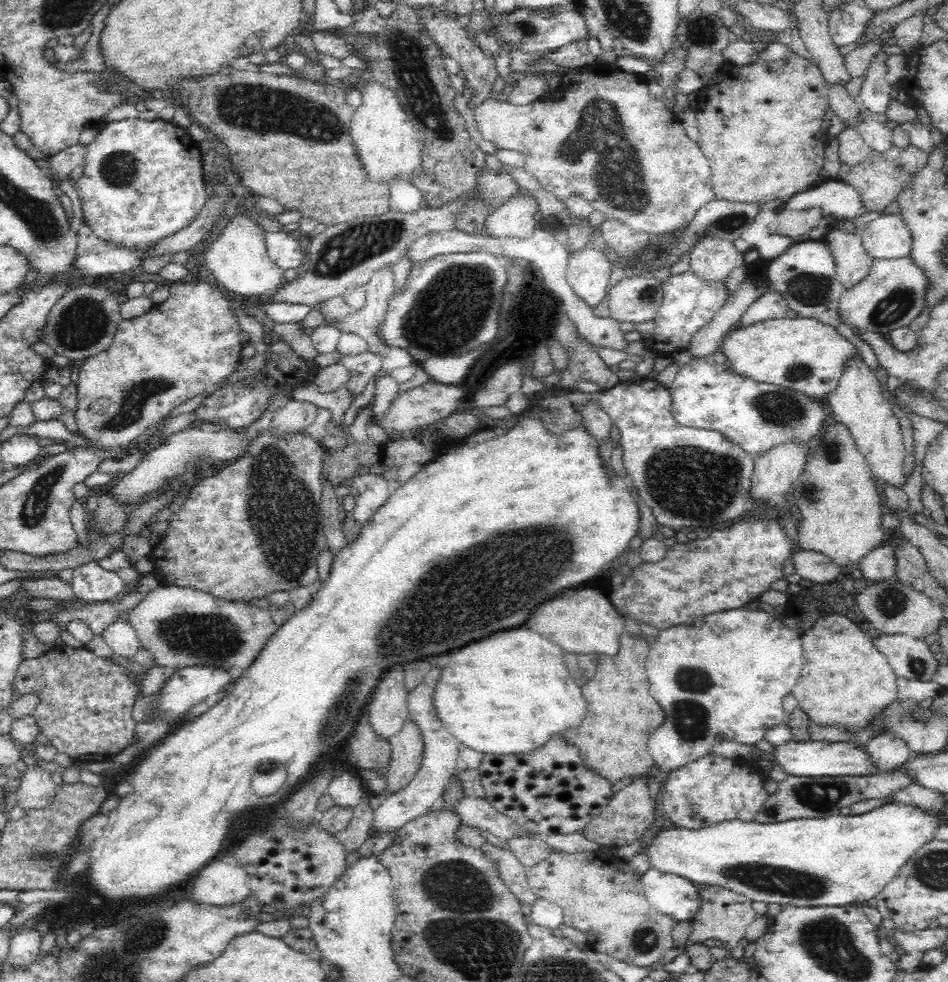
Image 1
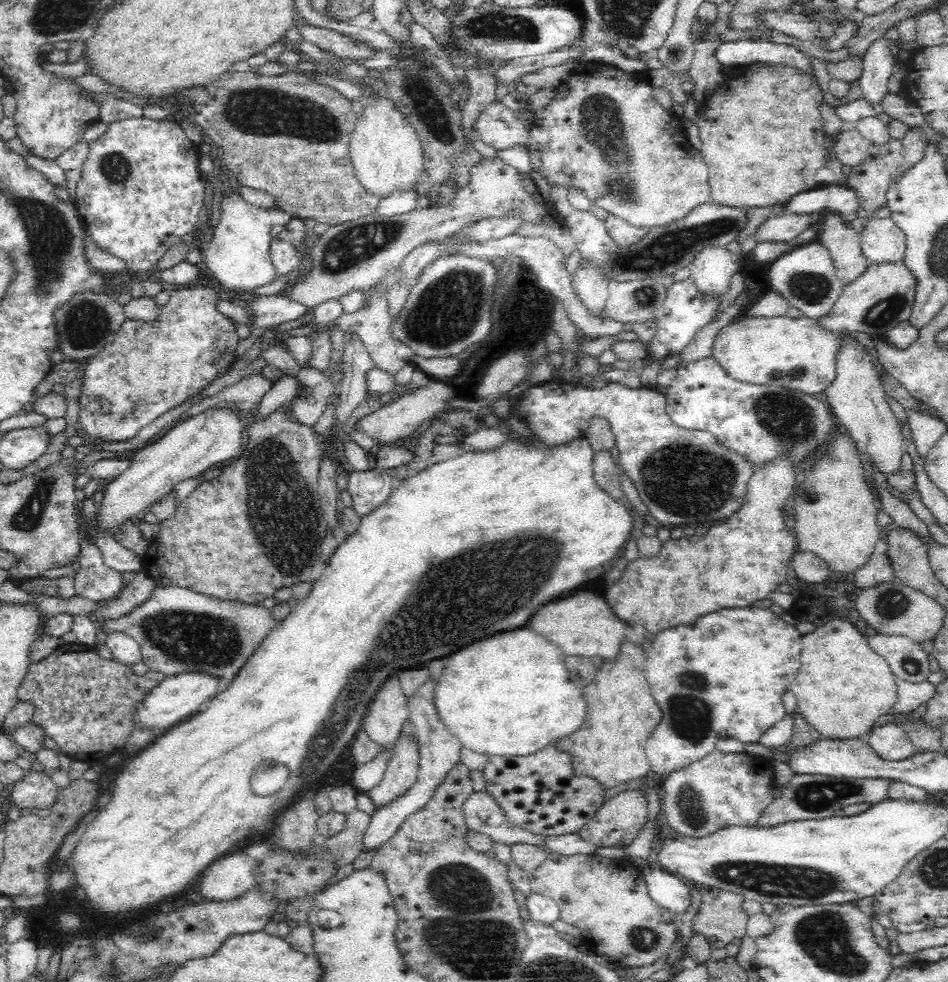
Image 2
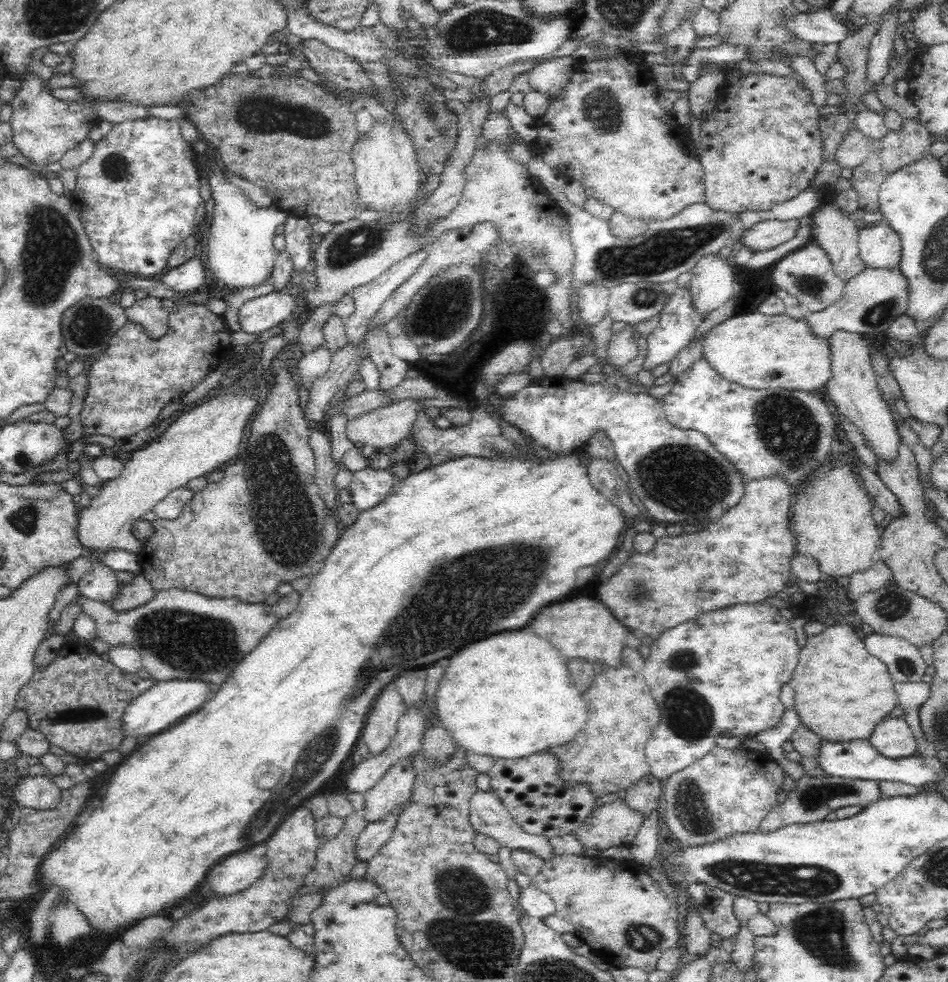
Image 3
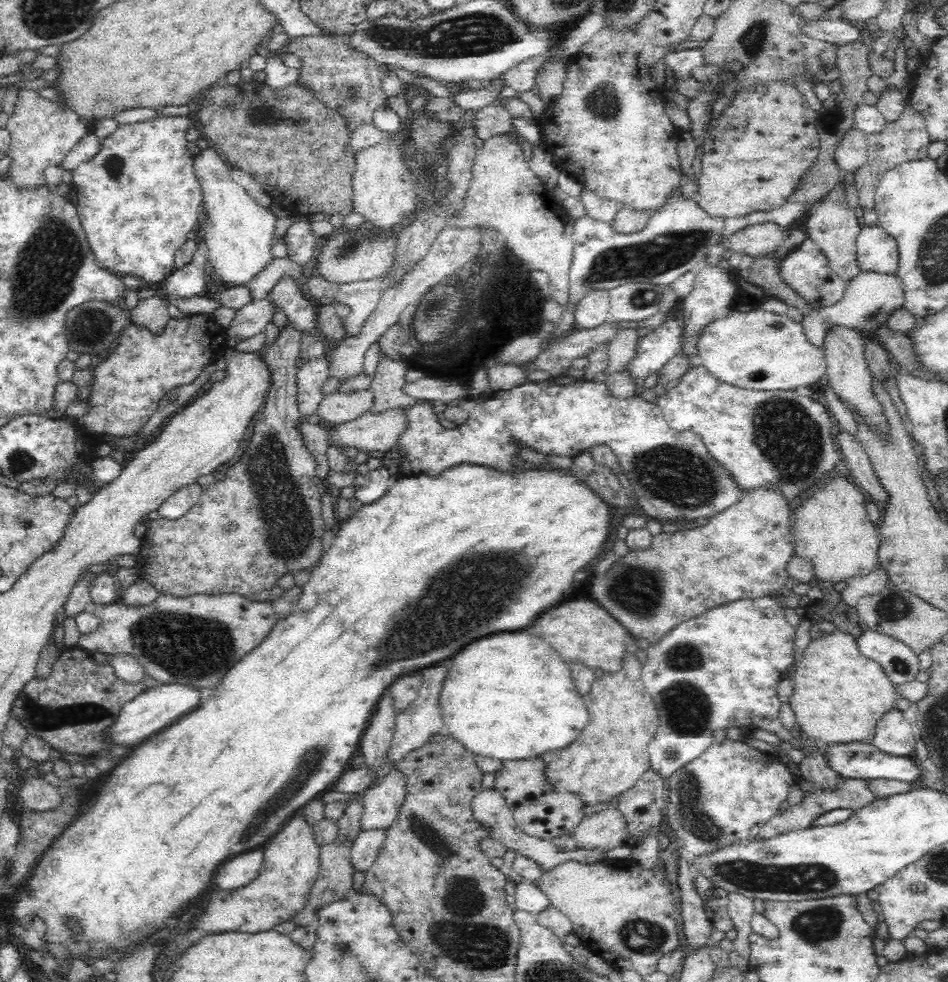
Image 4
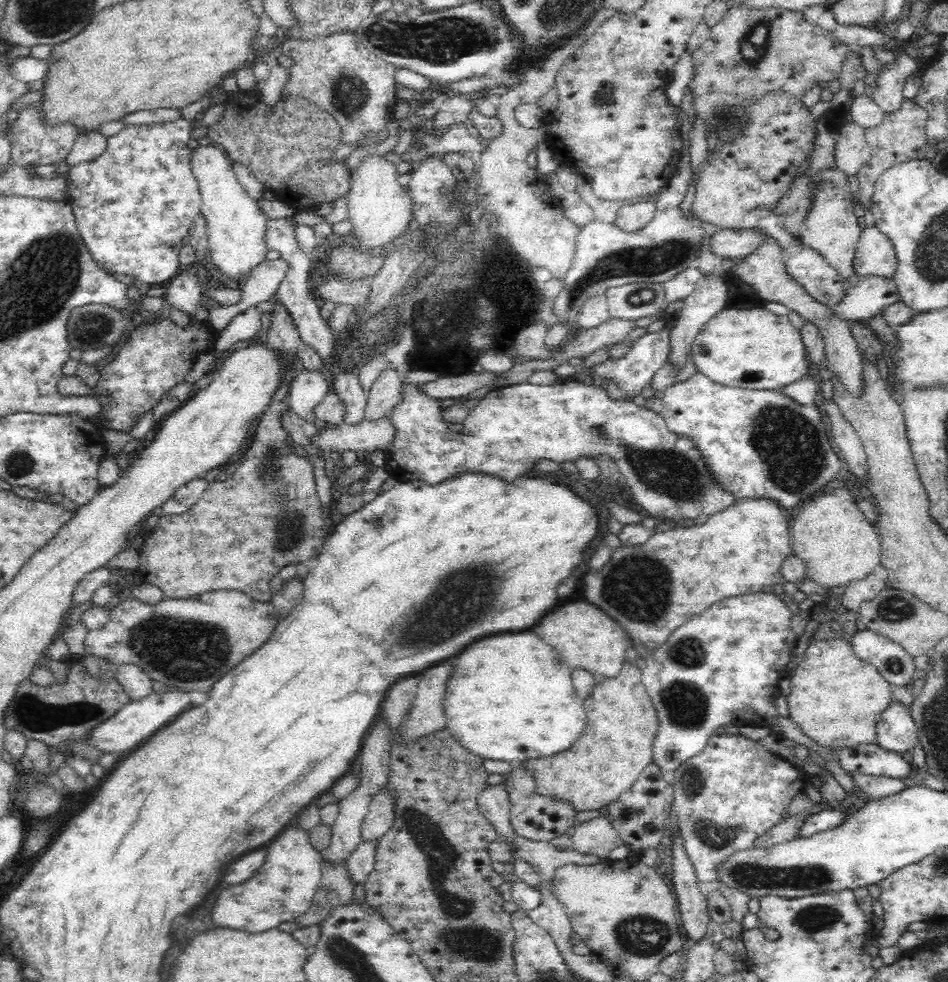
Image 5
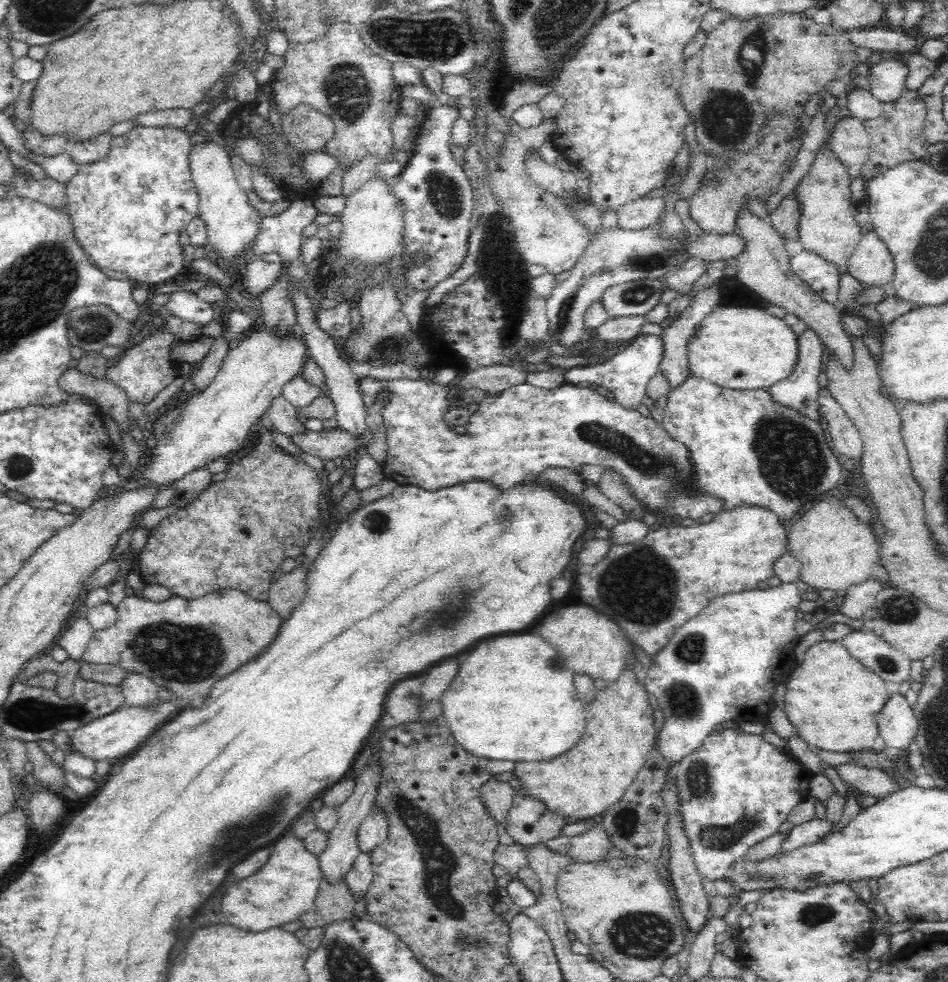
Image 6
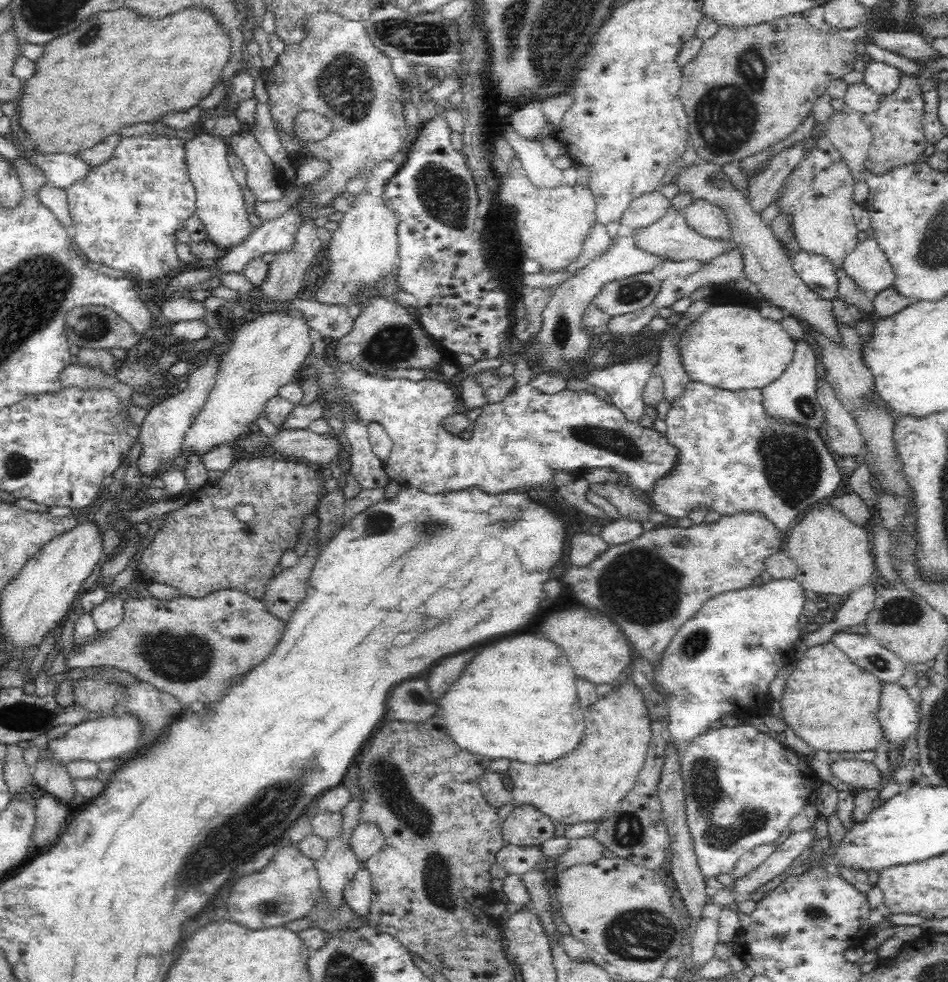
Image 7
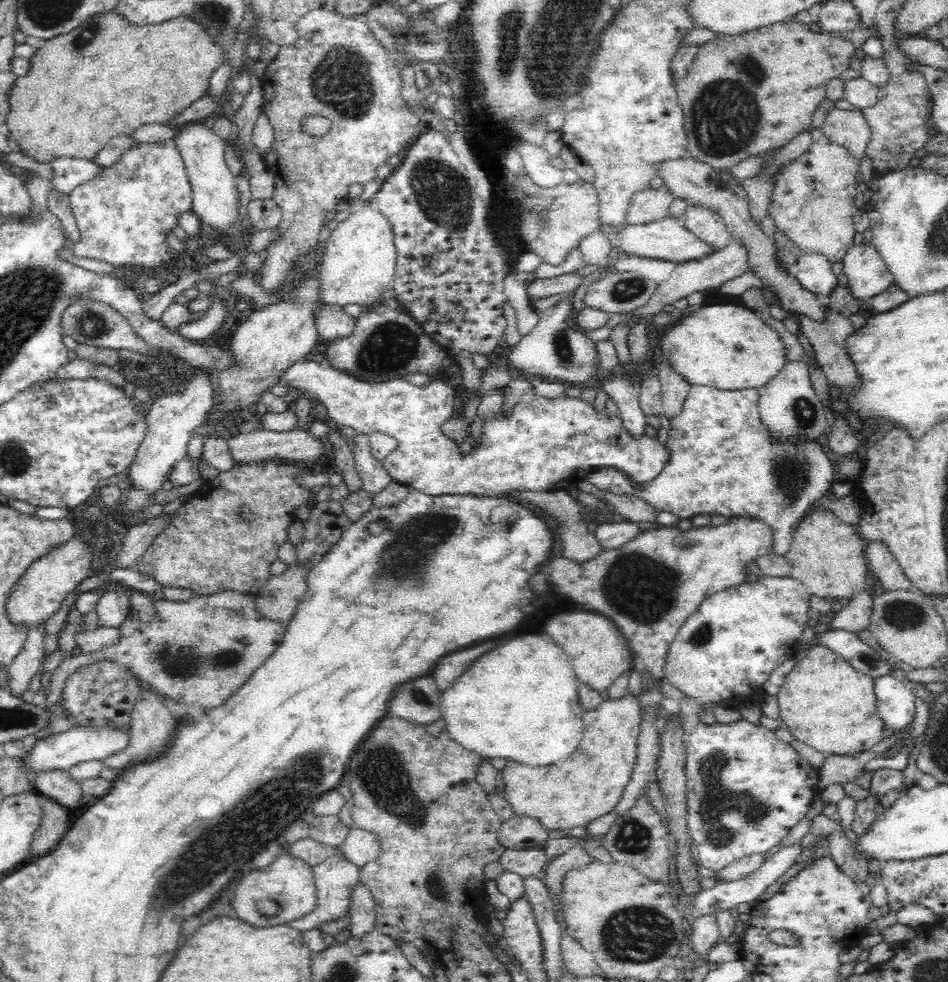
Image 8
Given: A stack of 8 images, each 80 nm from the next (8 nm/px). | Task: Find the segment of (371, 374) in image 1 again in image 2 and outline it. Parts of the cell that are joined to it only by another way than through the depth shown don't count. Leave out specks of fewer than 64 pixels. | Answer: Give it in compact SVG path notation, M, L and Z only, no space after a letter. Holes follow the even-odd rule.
M352 335L352 340L344 347L341 358L343 377L339 384L338 394L340 402L335 410L334 420L338 424L345 424L350 414L356 413L356 408L362 400L366 399L368 372L376 368L376 362L361 343L361 340Z

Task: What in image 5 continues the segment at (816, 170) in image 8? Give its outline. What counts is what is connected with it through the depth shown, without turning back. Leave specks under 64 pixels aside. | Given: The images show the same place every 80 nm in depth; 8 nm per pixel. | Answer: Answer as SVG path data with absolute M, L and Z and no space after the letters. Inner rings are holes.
M840 170L823 171L817 177L817 182L819 182L819 194L814 200L814 208L810 214L808 214L808 222L806 222L806 231L802 232L800 235L800 244L802 246L808 246L814 251L818 251L825 259L826 262L838 271L838 274L844 279L855 278L856 274L854 272L854 258L856 252L856 246L858 240L861 236L861 228L858 225L858 221L855 216L854 205L852 204L852 194L848 182L848 176L842 173Z

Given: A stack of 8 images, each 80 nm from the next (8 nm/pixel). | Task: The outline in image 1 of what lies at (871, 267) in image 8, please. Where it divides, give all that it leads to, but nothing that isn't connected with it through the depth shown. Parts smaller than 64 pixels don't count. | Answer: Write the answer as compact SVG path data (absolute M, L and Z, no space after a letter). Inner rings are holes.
M881 214L862 229L863 248L873 259L910 256L914 236L901 214Z

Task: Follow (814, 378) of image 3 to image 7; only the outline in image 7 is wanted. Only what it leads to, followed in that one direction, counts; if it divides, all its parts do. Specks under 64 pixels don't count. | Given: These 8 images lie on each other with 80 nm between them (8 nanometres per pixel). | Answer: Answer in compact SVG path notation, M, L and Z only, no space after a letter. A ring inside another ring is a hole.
M713 305L699 320L692 322L680 338L682 363L691 380L729 391L763 389L783 375L795 354L795 341L782 328L780 321L764 317L760 310L735 305Z

